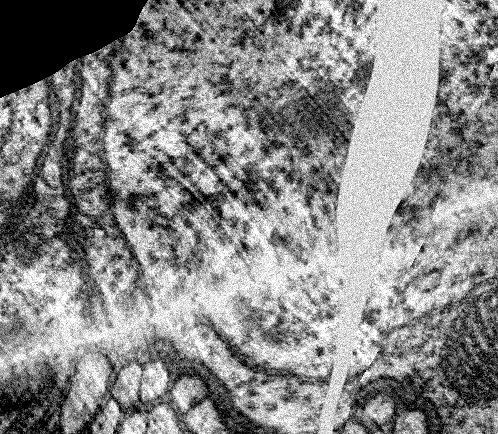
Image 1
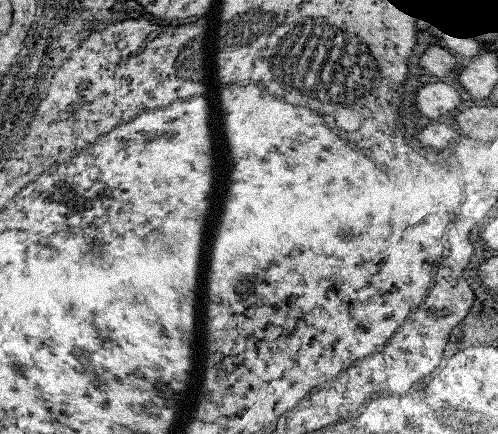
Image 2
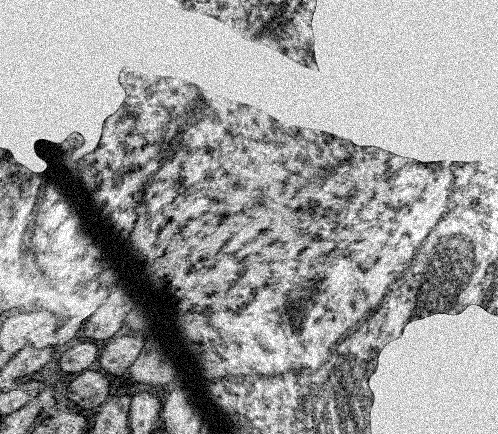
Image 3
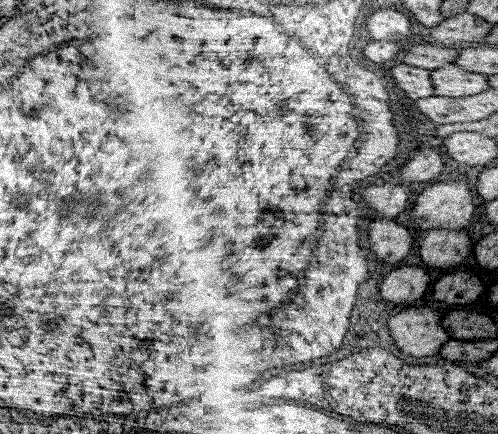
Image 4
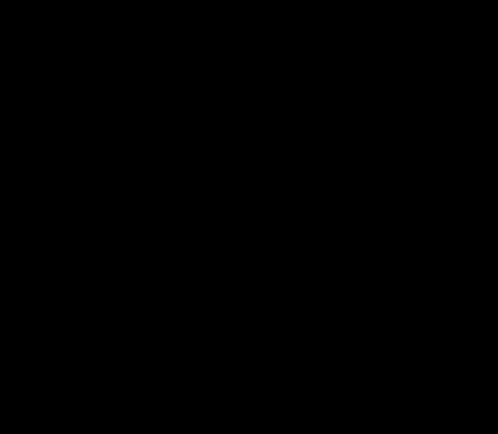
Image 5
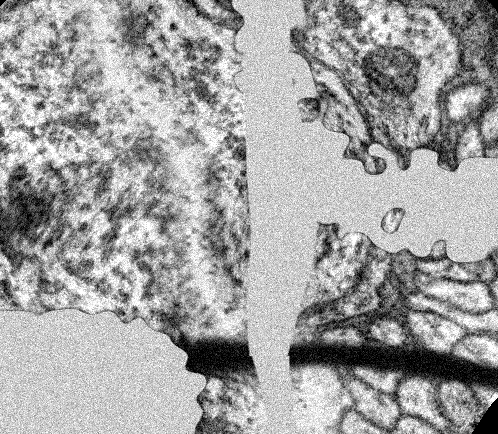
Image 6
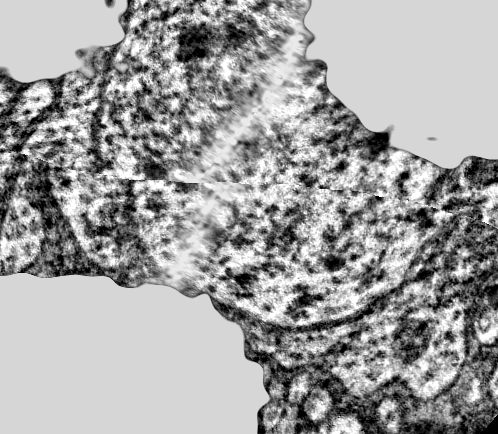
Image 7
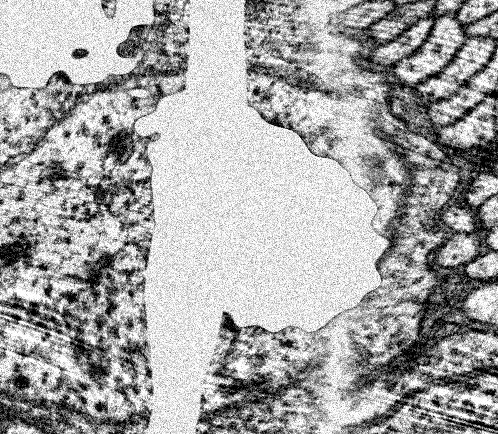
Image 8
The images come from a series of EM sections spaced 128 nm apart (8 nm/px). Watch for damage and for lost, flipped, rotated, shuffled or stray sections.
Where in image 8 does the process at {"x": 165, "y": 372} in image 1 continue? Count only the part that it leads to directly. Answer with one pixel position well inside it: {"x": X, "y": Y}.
{"x": 462, "y": 249}

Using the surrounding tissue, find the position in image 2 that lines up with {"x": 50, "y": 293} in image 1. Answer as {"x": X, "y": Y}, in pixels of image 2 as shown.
{"x": 470, "y": 384}

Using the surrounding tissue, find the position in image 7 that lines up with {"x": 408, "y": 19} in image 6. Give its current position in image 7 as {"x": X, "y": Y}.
{"x": 457, "y": 364}

